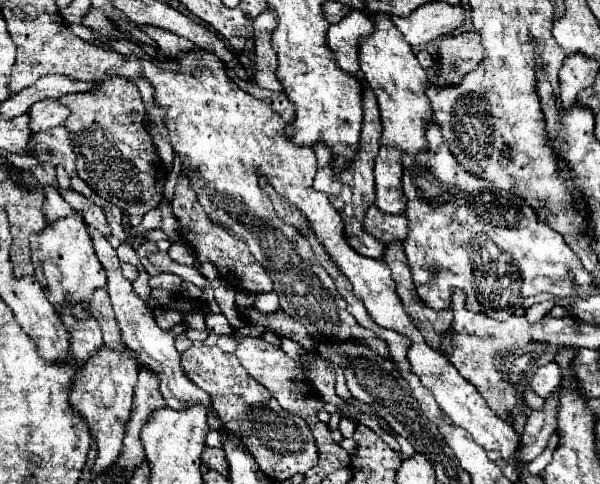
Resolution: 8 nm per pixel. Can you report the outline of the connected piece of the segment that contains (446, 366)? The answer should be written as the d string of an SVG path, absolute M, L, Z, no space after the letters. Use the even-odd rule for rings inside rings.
M412 342L410 350L408 350L408 360L412 364L412 372L420 378L422 386L432 390L436 402L440 404L442 412L458 426L466 428L474 440L484 446L486 450L498 450L502 454L504 460L508 460L510 464L516 460L518 456L518 444L520 444L520 436L516 434L516 430L506 422L502 422L500 418L496 418L488 408L484 398L480 398L480 394L476 392L476 388L464 380L460 376L460 372L448 362L446 356L442 356L440 352L432 350L426 342Z

